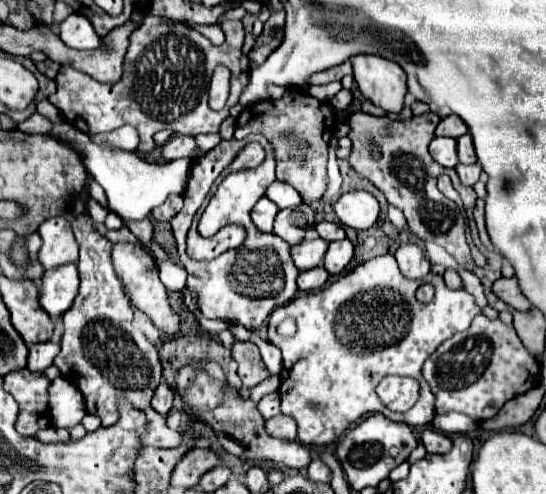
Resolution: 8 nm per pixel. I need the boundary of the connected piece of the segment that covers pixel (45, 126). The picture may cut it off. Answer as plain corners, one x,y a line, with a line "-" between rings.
33,113
29,117
29,121
23,121
17,125
23,133
29,133
29,135
37,135
37,133
49,133
49,129
53,127
53,123
49,119
45,119
43,115
39,113

